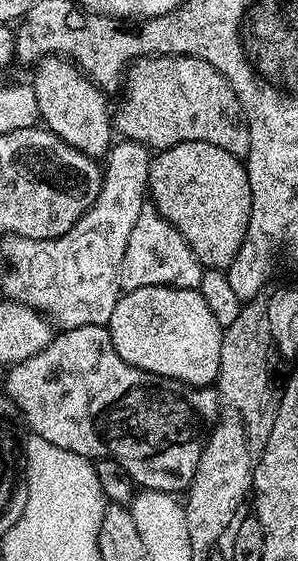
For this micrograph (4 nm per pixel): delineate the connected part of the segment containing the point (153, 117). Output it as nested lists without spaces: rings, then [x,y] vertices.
[[[155,54],[147,58],[135,58],[128,63],[123,74],[125,87],[121,99],[111,114],[111,122],[122,139],[137,142],[153,152],[171,148],[184,142],[215,144],[238,156],[248,155],[249,130],[244,124],[241,106],[227,80],[207,60],[192,58],[186,54]]]

